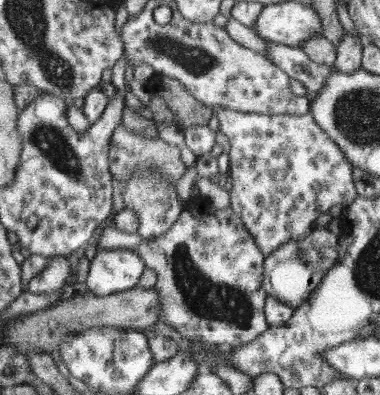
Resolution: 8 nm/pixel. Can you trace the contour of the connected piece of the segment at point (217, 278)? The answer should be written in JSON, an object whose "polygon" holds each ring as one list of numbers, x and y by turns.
{"polygon":[[192,200,189,201,189,204,184,207,184,210,180,212,178,219,170,226,170,229,166,230,166,233,154,237,152,239,144,239,138,233,127,233,122,232,120,229,116,228,111,222,108,222,108,225,104,227,100,237,97,238,97,247,98,249,108,249,108,248,126,248,134,252,138,252,140,256,146,261,146,265,150,269,154,269,158,273,158,281,156,282,155,289,160,293,161,296,161,320,166,325,171,325,174,327,174,331,182,336,182,338,187,338,188,340,198,340,205,341,212,344,226,345,226,347,242,347,255,341,261,334,268,329,270,329,270,324,267,322,266,318,266,299,267,291,263,289,263,279,264,273,266,273,266,257,263,255,262,249,255,241,255,237,251,235,251,232,248,231,246,225,243,223,243,220,240,219,239,215,232,211,230,207,226,209,218,209,214,213,206,213,202,209,200,203,194,203]]}

